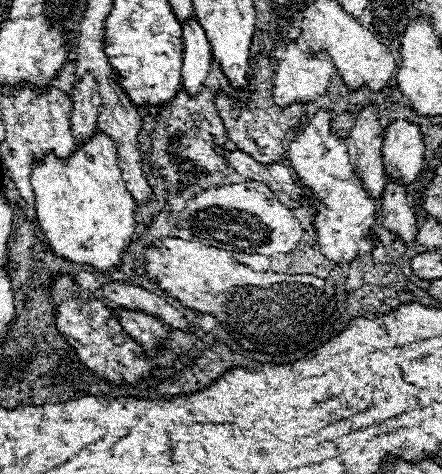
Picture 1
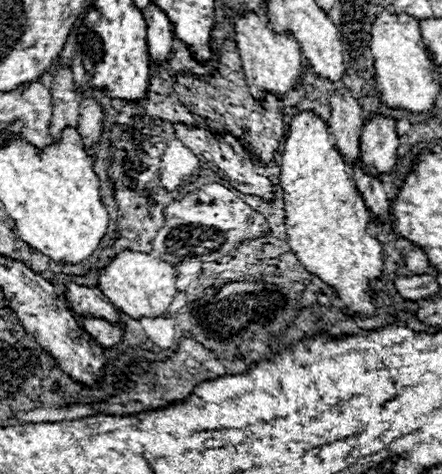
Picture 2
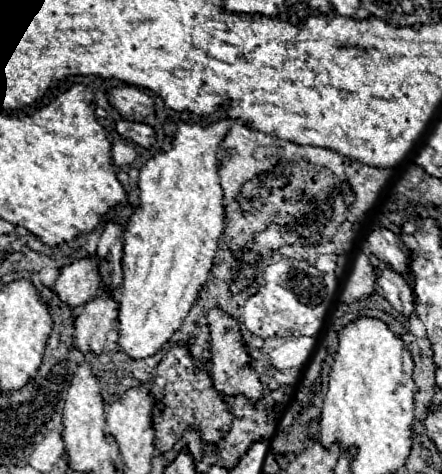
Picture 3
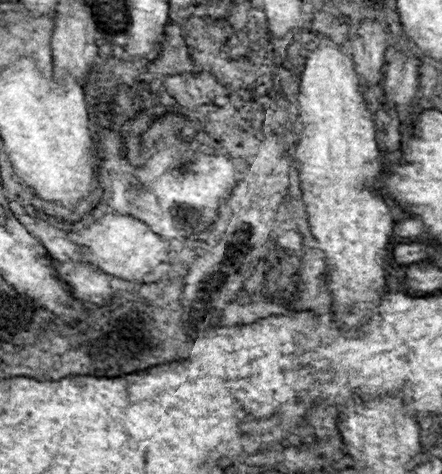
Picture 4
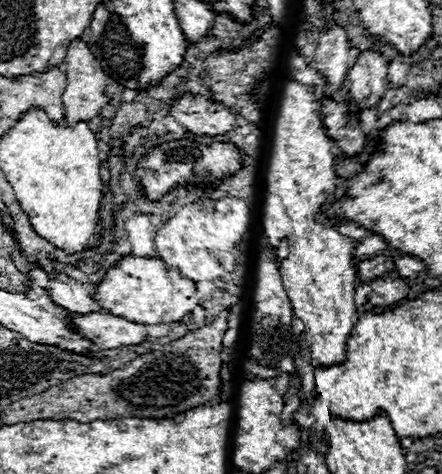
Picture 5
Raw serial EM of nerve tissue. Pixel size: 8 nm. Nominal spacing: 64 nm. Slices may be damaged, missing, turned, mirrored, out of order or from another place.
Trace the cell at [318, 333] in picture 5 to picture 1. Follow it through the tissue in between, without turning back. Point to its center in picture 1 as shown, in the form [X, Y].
[322, 165]

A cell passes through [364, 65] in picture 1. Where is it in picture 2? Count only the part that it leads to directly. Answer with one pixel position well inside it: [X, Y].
[290, 11]

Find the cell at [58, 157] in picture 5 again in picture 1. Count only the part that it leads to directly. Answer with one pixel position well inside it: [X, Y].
[87, 207]

